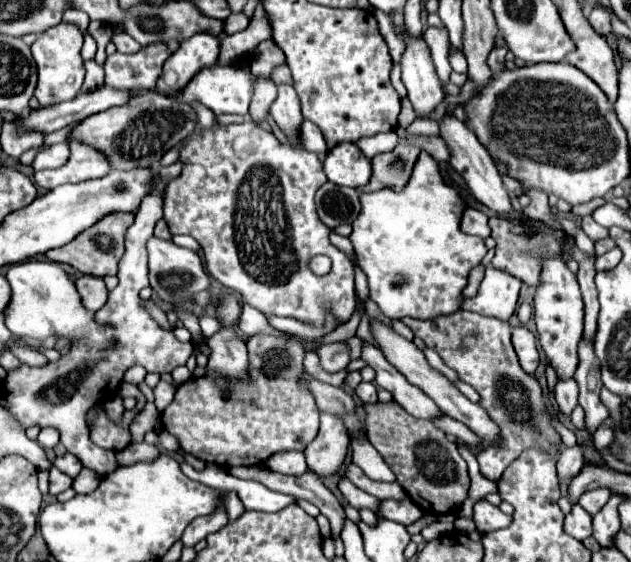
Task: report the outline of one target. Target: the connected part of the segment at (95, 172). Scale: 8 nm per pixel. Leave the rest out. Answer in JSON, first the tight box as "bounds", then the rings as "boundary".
{"bounds":[33,142,111,190],"boundary":[[[75,142],[73,150],[71,150],[71,158],[65,166],[57,168],[57,170],[35,172],[33,180],[37,186],[41,186],[45,190],[53,190],[55,186],[61,186],[61,184],[101,178],[109,170],[111,170],[111,164],[101,150],[97,150],[95,146],[89,146],[89,144],[83,144],[83,142]]]}

